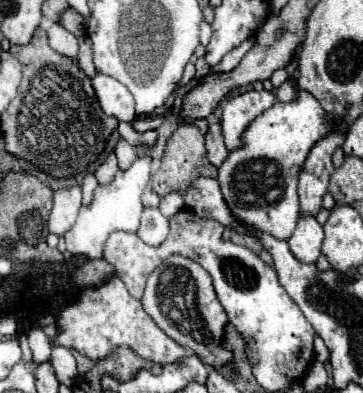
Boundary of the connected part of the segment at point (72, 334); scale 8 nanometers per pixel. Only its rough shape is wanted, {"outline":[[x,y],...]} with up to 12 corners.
{"outline":[[121,278],[59,314],[55,344],[91,360],[127,346],[163,364],[191,350],[151,320]]}

